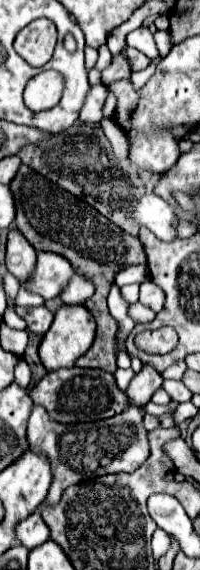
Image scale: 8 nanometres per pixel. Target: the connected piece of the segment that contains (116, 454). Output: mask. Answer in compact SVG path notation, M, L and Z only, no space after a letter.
M33 404L31 416L27 420L27 440L33 452L45 452L51 462L53 484L47 494L47 504L57 504L61 492L85 478L97 478L101 474L133 472L149 458L147 430L143 428L143 410L129 406L125 412L97 422L79 424L59 424L51 422L43 406Z

